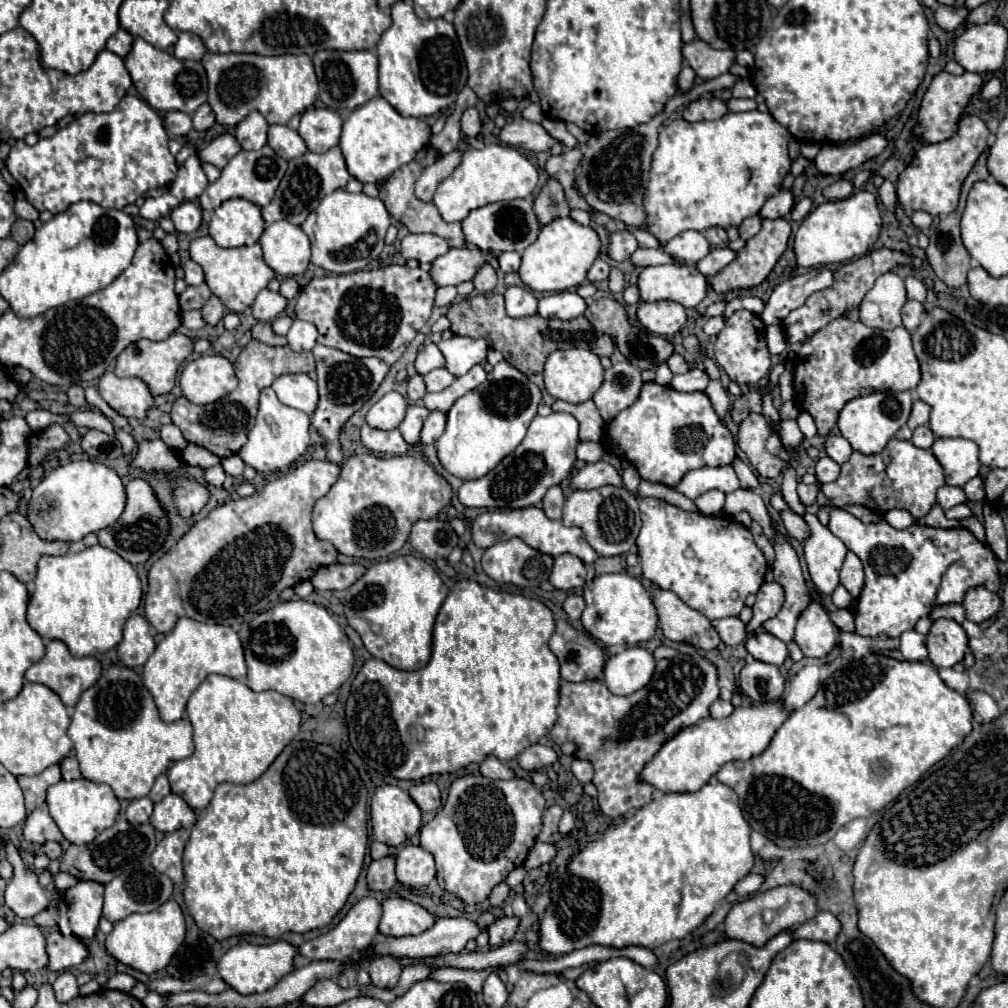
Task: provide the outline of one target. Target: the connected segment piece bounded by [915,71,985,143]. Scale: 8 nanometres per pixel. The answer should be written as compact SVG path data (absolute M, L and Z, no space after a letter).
M941 71L939 75L935 75L931 87L927 89L921 109L919 109L919 123L917 123L917 133L927 141L927 143L939 143L949 139L955 133L957 121L961 119L963 109L967 107L969 99L983 87L983 77L977 73L969 73L965 71L963 75L951 75L947 71Z

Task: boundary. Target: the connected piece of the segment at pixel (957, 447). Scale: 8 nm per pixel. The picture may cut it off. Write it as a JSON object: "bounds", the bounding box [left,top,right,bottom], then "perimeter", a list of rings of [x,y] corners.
{"bounds":[933,439,979,487],"perimeter":[[[935,439],[933,455],[945,469],[947,485],[963,487],[979,473],[979,449],[969,439]]]}

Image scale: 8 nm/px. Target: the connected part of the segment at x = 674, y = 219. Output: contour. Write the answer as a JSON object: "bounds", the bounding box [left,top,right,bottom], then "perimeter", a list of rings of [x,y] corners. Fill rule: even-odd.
{"bounds":[643,111,791,243],"perimeter":[[[761,111],[727,113],[717,121],[697,123],[673,119],[669,125],[663,125],[659,129],[659,145],[651,159],[649,185],[643,197],[643,229],[665,243],[687,229],[703,233],[709,227],[723,227],[727,231],[729,227],[739,227],[743,219],[759,215],[763,203],[779,193],[781,181],[791,169],[791,161],[787,155],[789,139],[791,133],[781,123],[775,123],[769,113]]]}

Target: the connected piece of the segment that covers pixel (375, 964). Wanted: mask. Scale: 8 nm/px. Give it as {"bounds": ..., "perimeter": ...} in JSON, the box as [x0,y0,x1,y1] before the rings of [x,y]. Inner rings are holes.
{"bounds":[367,955,401,987],"perimeter":[[[389,955],[385,957],[377,957],[367,965],[369,977],[373,981],[373,985],[377,987],[395,987],[395,983],[399,981],[401,975],[401,965],[397,959],[391,959]]]}

